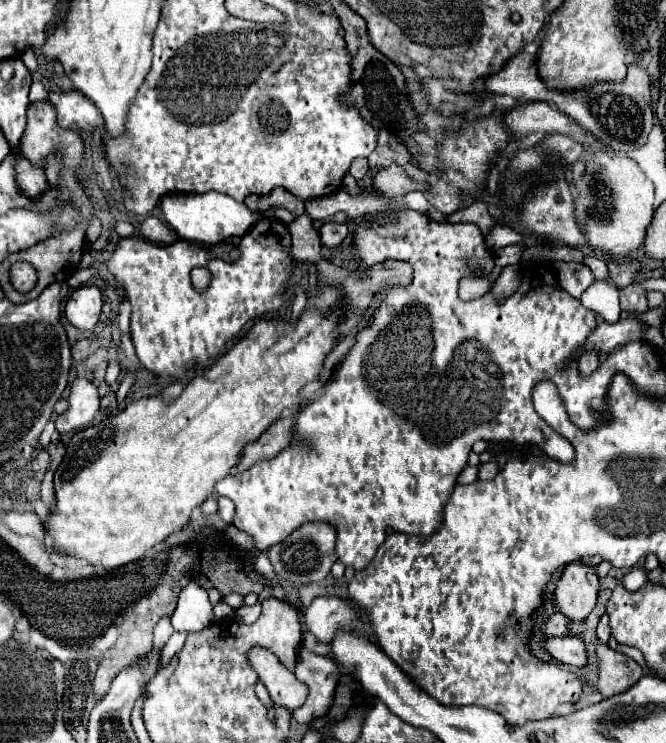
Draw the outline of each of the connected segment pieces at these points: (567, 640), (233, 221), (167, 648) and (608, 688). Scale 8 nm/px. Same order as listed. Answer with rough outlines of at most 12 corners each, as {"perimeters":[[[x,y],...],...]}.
{"perimeters":[[[561,636],[547,640],[547,652],[573,666],[587,664],[583,638]],[[165,194],[161,214],[183,240],[243,236],[263,214],[233,198]],[[175,632],[161,650],[159,668],[183,648],[187,634]],[[597,646],[603,698],[629,690],[643,676],[637,662]]]}

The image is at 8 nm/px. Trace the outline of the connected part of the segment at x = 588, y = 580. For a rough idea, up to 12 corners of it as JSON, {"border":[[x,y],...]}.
{"border":[[565,566],[555,604],[569,620],[585,620],[601,582],[595,566]]}

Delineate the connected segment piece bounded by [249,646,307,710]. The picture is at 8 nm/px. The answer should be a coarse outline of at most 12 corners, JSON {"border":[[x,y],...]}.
{"border":[[267,648],[249,662],[275,704],[289,710],[307,698],[307,686]]}

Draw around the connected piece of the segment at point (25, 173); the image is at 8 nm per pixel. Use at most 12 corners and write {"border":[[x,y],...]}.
{"border":[[19,160],[19,188],[27,196],[37,196],[49,186],[45,172]]}

